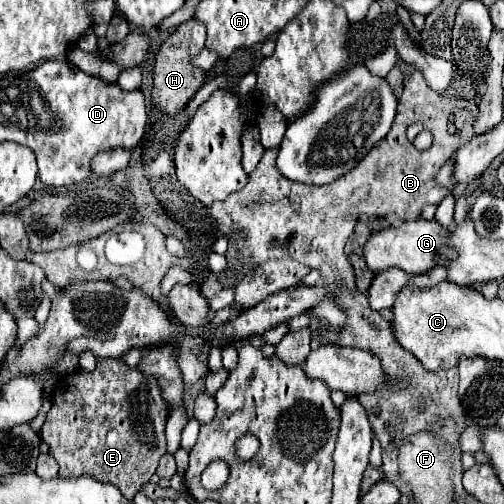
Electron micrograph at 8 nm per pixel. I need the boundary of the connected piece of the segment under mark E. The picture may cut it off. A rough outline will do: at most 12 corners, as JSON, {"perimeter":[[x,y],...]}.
{"perimeter":[[96,359],[40,429],[62,479],[132,501],[166,453],[154,377]]}

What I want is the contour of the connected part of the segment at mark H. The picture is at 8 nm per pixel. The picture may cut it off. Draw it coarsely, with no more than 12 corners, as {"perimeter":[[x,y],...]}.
{"perimeter":[[196,19],[182,23],[154,63],[154,107],[178,113],[204,85],[190,65],[206,41]]}

